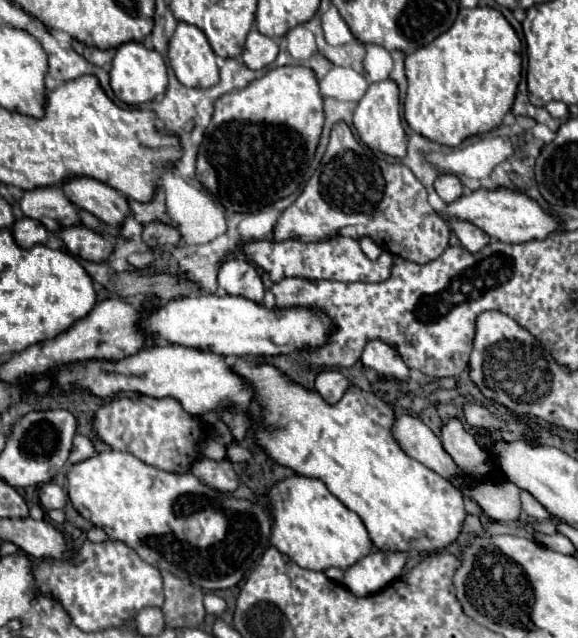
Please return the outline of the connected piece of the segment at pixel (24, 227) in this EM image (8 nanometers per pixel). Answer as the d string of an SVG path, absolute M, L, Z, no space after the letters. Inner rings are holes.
M30 217L18 219L12 225L12 233L14 233L16 243L24 249L34 247L38 243L46 243L46 239L48 239L48 229L42 227L42 223L38 223L36 219L30 219Z

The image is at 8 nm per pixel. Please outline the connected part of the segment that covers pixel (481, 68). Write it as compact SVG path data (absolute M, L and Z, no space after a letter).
M462 7L454 25L444 35L440 35L428 47L422 47L406 57L406 77L408 93L404 101L404 117L408 125L416 133L440 145L458 147L472 135L496 129L502 123L504 115L512 109L522 77L522 43L500 11L492 7Z

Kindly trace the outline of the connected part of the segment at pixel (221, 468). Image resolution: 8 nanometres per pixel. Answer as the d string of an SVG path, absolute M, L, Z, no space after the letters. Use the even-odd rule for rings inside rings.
M200 459L192 465L190 473L194 473L200 481L210 485L212 489L232 493L238 487L238 475L228 459L214 461L214 459Z

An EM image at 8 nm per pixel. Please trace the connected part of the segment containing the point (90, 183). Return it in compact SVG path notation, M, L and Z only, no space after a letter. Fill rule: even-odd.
M72 177L62 185L62 191L74 205L90 211L106 225L122 225L130 215L128 199L102 181L90 177Z

